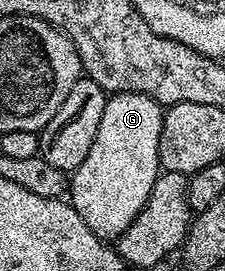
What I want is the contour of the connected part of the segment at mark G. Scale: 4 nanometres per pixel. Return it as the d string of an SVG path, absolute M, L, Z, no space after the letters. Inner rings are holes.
M113 94L105 104L105 116L101 116L101 124L97 128L97 136L93 140L93 148L89 148L89 156L81 160L81 164L69 178L69 201L71 207L93 228L97 237L104 240L118 240L133 224L137 212L145 208L149 200L149 192L153 192L153 184L159 179L159 141L161 140L161 124L165 110L159 103L144 94Z

